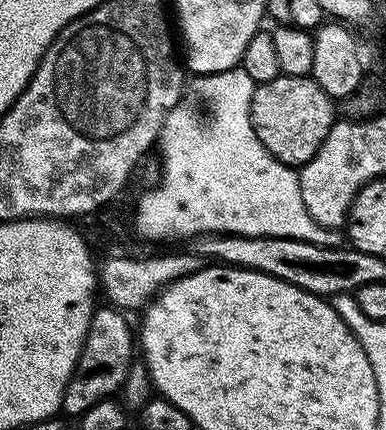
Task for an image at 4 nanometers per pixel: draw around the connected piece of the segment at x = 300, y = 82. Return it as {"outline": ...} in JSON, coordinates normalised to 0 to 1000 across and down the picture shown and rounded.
{"outline":[[[731,174],[702,184],[702,193],[681,193],[658,205],[645,265],[661,314],[671,314],[697,358],[736,384],[777,388],[821,358],[832,335],[865,307],[863,253],[868,263],[865,228],[850,226],[808,177]]]}

